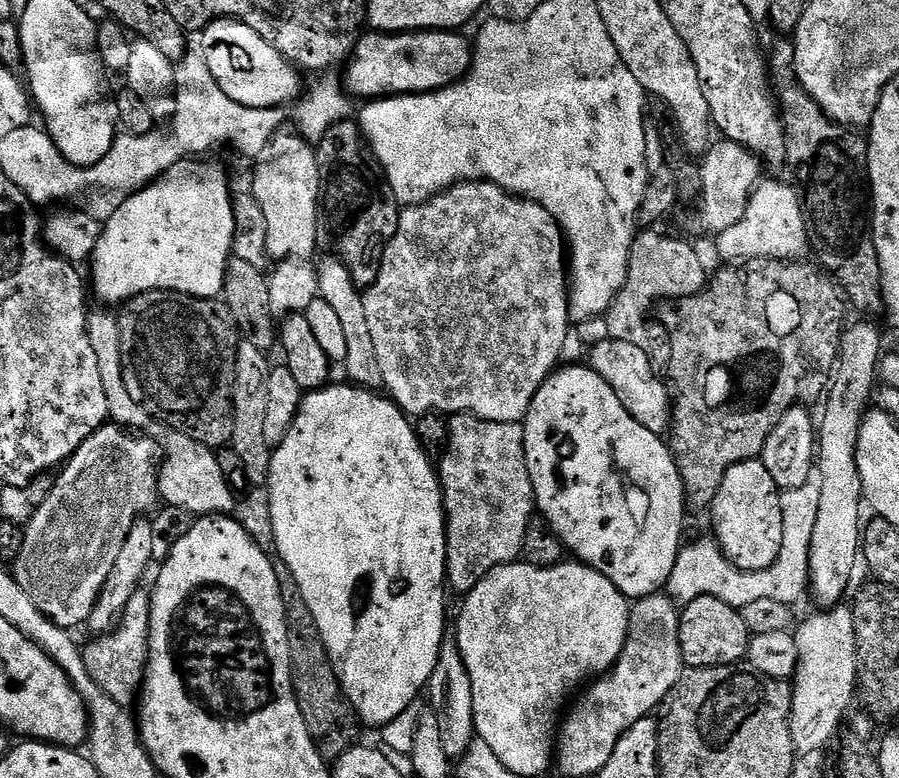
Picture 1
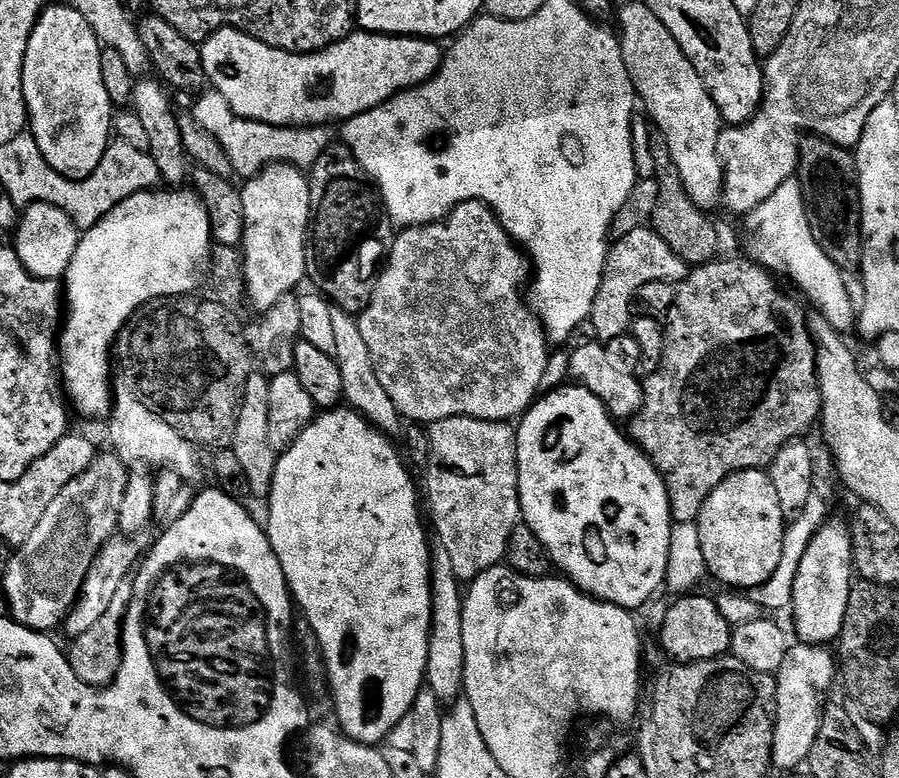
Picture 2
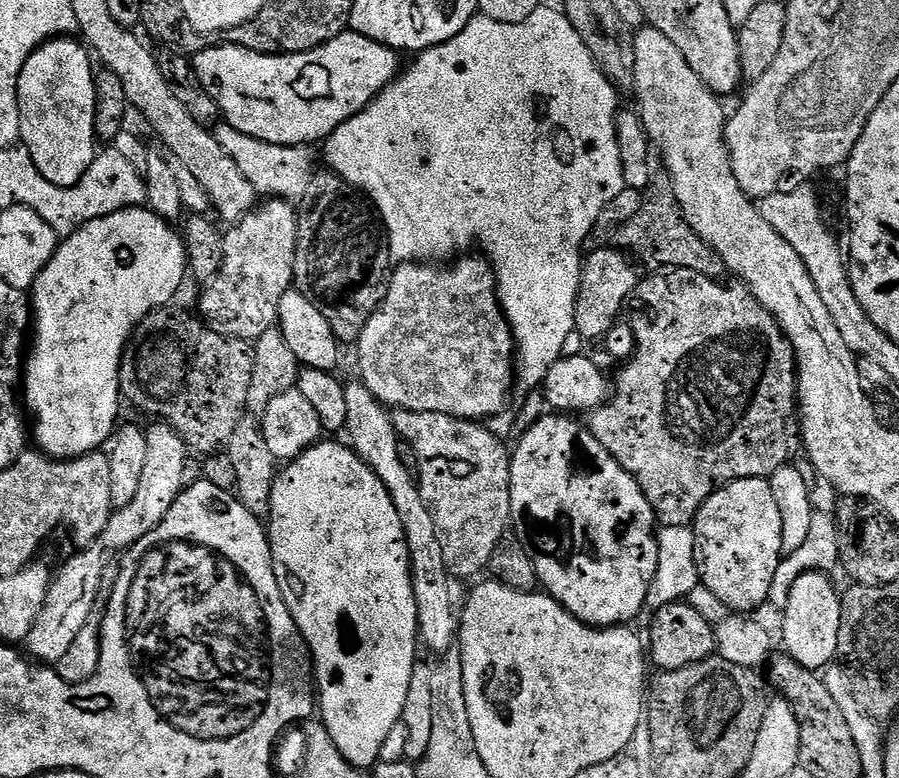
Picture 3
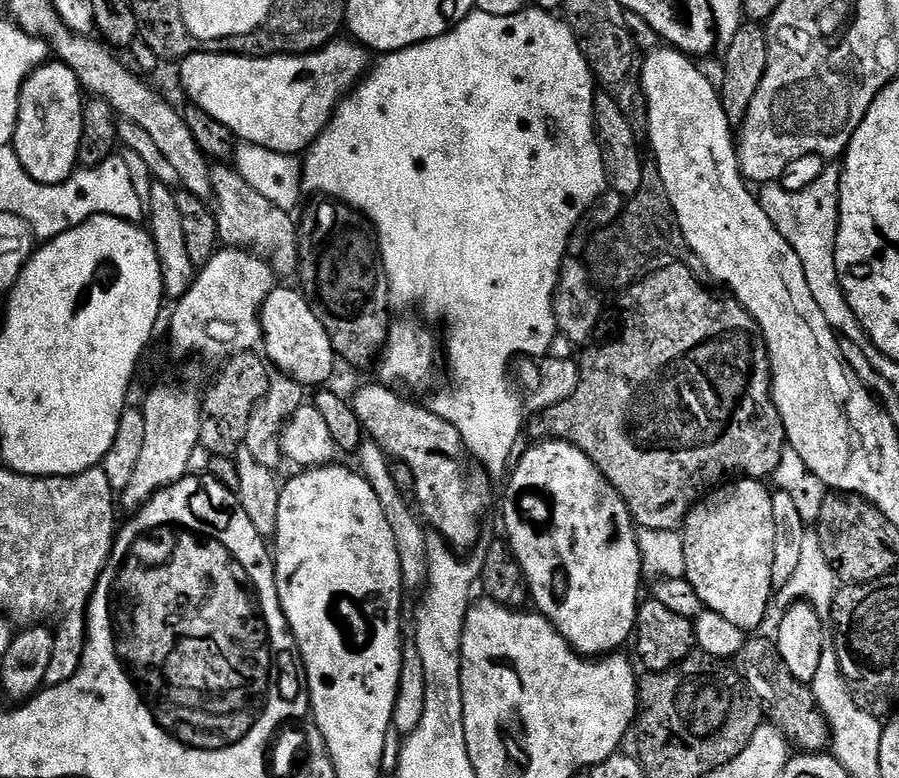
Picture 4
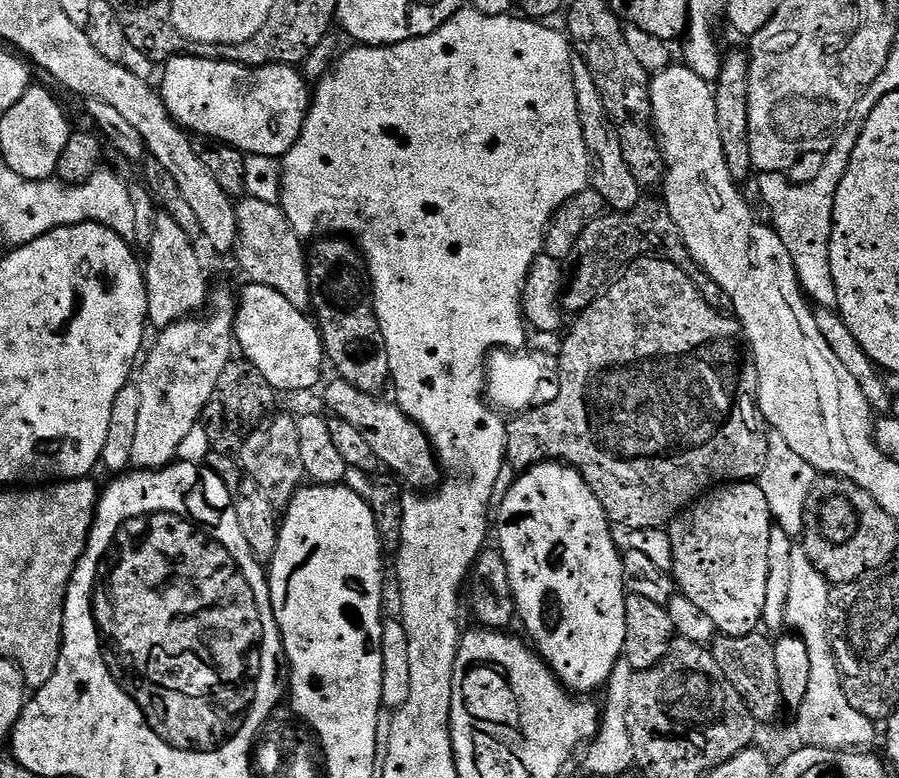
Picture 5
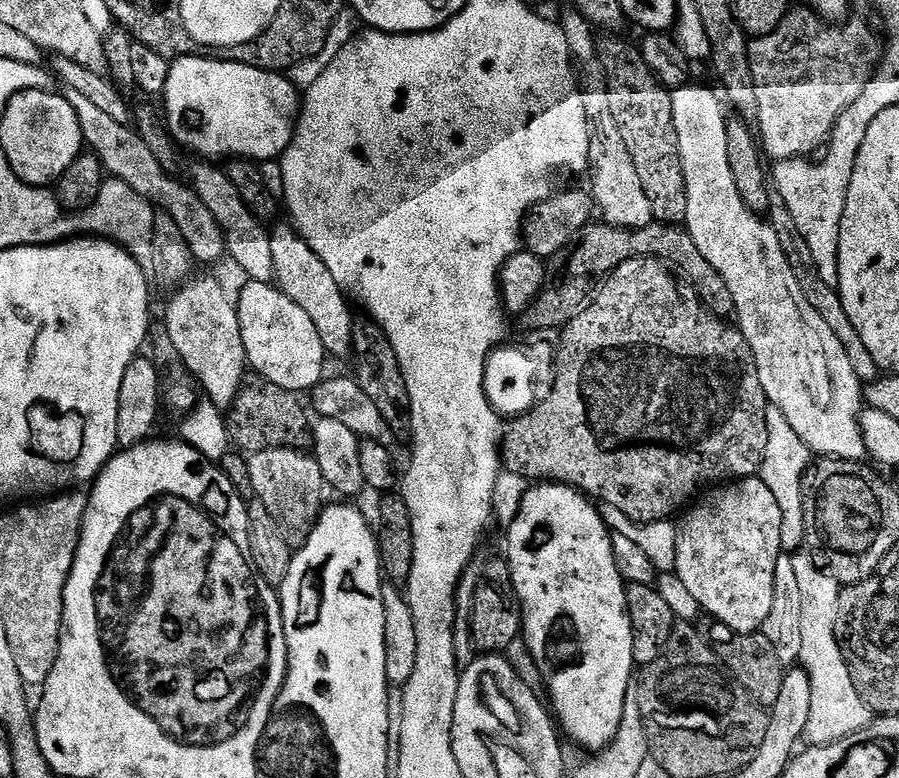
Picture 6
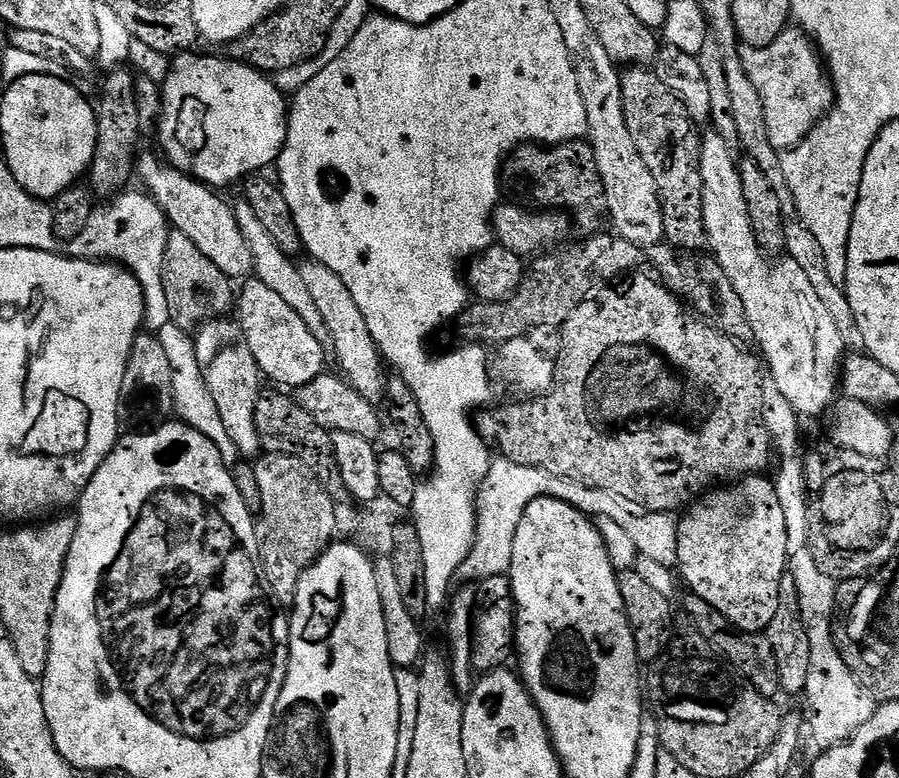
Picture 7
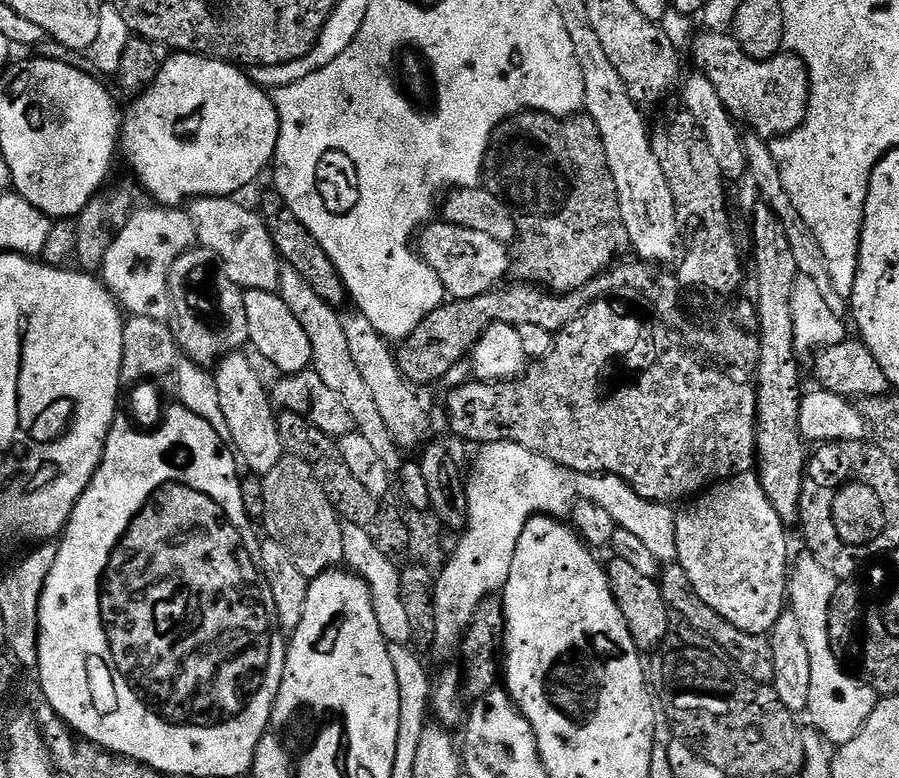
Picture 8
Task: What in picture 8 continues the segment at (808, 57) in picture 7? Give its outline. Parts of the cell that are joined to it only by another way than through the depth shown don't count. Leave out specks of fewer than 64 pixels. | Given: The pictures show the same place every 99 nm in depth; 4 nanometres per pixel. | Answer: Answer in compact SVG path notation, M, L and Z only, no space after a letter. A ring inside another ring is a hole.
M709 31L699 33L690 50L695 69L714 84L722 106L737 121L745 120L755 135L779 138L793 132L804 121L808 113L808 72L797 56L781 52L769 60L750 59L735 35Z

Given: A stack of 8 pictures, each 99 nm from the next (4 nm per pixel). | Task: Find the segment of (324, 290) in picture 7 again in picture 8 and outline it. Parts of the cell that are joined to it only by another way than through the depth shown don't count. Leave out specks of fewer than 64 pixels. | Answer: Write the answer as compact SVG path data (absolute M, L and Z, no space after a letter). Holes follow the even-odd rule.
M355 310L346 311L341 315L342 330L346 330L346 343L350 345L350 354L354 357L354 366L362 374L363 381L370 388L370 395L386 422L386 430L390 430L392 440L402 450L408 448L419 449L429 439L428 436L428 408L420 401L420 396L407 376L400 371L396 364L396 357L389 341L370 326L370 318L366 318Z

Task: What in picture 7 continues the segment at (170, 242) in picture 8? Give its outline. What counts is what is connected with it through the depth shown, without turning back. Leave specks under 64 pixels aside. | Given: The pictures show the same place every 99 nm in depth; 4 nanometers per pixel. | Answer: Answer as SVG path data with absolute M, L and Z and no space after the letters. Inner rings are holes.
M130 191L118 194L107 205L98 204L91 212L82 233L65 241L64 252L72 258L114 261L127 268L142 288L145 302L143 327L151 333L158 334L161 328L171 323L163 282L164 252L170 226L164 211L150 195L143 191Z

